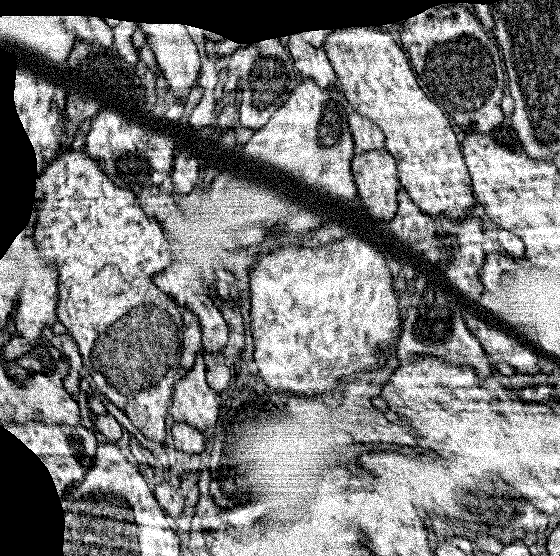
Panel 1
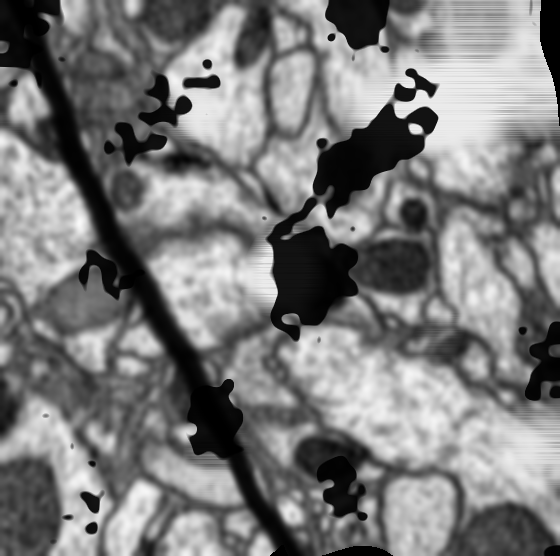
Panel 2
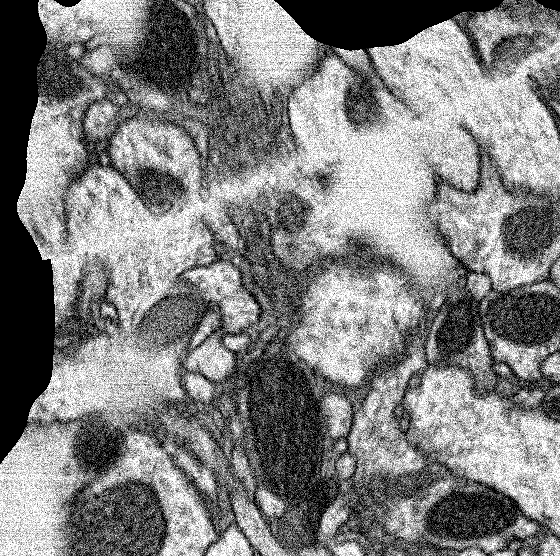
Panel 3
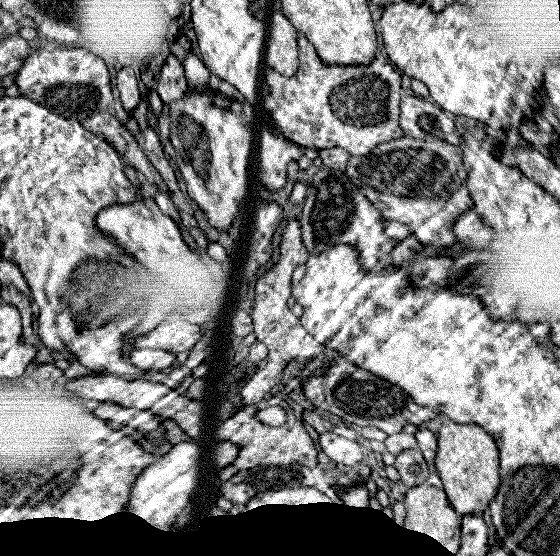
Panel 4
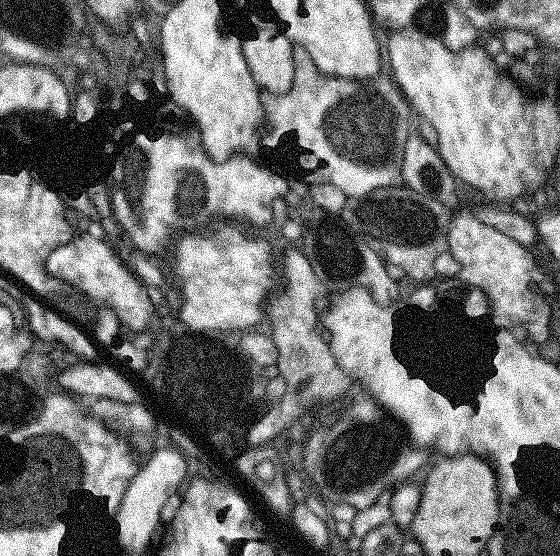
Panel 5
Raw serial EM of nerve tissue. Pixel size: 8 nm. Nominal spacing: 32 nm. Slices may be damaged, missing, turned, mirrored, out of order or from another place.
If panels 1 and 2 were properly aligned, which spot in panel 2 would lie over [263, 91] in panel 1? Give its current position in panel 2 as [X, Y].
[173, 19]

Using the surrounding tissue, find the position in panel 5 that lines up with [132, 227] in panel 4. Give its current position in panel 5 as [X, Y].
[75, 261]

